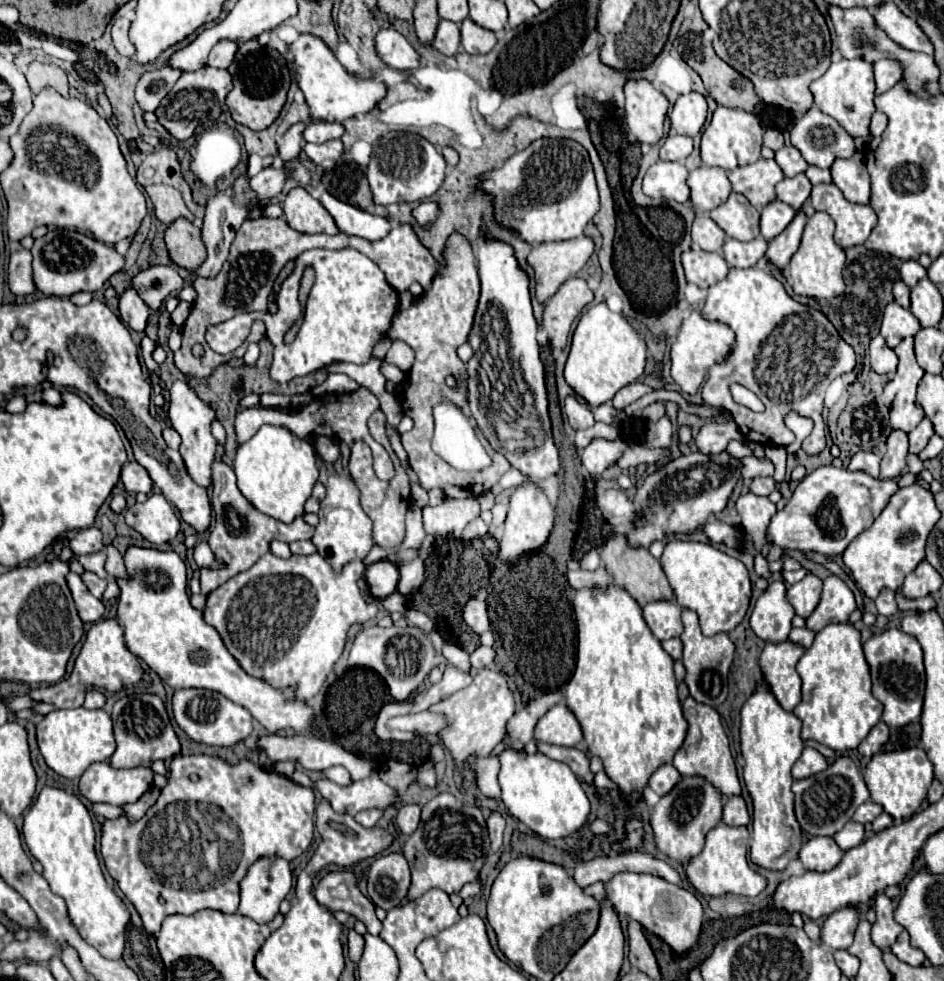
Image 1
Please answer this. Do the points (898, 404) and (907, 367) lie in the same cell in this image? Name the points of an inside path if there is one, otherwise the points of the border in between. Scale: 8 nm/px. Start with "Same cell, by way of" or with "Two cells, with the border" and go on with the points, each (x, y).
Same cell, by way of (904, 386)

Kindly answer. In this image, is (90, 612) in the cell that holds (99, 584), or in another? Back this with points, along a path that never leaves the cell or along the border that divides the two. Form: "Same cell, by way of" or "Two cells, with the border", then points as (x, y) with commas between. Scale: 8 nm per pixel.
Two cells, with the border (81, 576), (83, 582), (87, 585), (89, 592), (91, 592), (91, 594), (93, 594), (95, 598), (102, 599)

